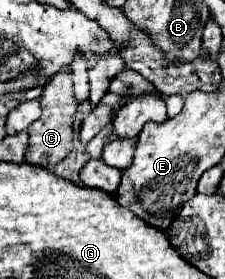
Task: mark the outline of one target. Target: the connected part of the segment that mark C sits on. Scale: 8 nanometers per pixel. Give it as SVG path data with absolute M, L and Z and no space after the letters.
M60 71L60 75L54 75L52 81L44 87L40 103L42 103L42 117L28 127L30 147L26 153L26 163L38 167L50 167L60 163L72 151L72 141L74 141L72 125L74 125L74 115L78 111L76 109L78 103L72 93L72 73Z

